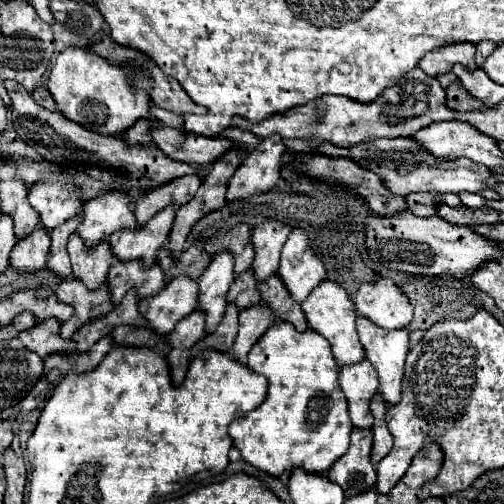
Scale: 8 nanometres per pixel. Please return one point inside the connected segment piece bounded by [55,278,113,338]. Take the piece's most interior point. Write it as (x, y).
(89, 304)

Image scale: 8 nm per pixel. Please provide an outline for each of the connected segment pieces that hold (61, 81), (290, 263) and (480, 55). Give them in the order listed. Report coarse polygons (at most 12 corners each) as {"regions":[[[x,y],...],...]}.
{"regions":[[[89,46],[57,56],[57,110],[99,134],[147,116],[151,76],[129,76]],[[293,228],[283,246],[279,276],[303,302],[325,280],[307,230]],[[495,42],[477,44],[477,66],[483,66],[495,48]]]}

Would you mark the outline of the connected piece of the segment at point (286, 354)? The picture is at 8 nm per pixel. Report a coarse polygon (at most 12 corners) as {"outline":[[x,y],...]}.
{"outline":[[277,320],[247,366],[261,406],[229,424],[241,458],[315,474],[353,430],[327,340]]}

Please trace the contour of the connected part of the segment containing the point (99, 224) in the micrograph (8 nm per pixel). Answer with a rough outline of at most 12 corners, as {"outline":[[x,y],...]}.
{"outline":[[107,190],[83,204],[87,246],[135,228],[129,194]]}

